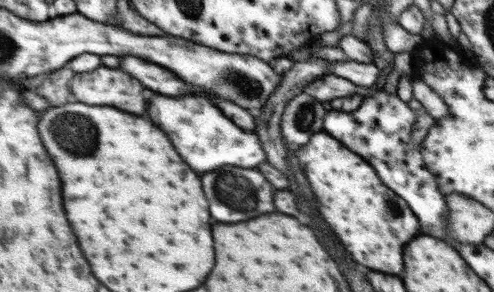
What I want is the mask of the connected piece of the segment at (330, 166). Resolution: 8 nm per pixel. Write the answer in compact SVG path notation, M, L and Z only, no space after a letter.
M320 132L320 134L313 135L309 142L310 144L300 148L300 152L297 153L298 160L302 162L302 170L312 184L314 196L318 200L318 208L320 208L322 216L326 218L326 222L332 224L334 234L342 240L342 244L352 254L352 258L356 258L356 262L360 262L362 266L384 272L384 274L404 276L402 250L412 238L418 236L418 230L420 230L418 218L412 214L408 204L398 194L388 190L380 182L381 177L378 176L373 165L362 160L352 149L346 148L346 145L342 146L343 143L337 137Z

